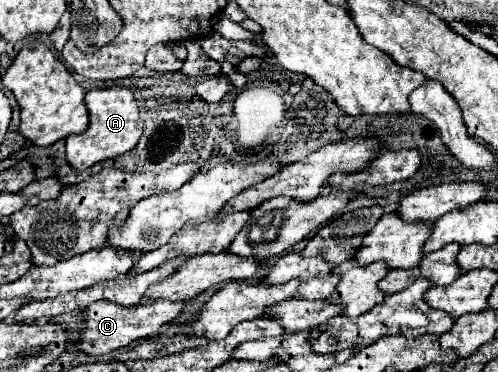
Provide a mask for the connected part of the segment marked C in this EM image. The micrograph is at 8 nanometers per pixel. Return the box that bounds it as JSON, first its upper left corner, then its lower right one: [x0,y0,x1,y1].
[78,298,188,356]

